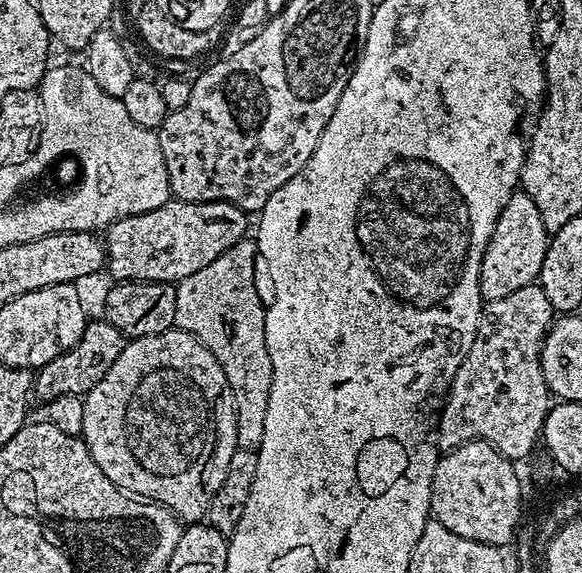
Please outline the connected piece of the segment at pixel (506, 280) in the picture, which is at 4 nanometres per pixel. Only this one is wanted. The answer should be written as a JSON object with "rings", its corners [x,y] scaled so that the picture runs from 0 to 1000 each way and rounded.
{"rings":[[[887,330],[869,349],[823,464],[823,503],[832,524],[875,518],[875,511],[921,492],[930,476],[930,455],[936,455],[943,407],[930,386],[930,372],[923,372],[923,358],[916,358],[916,344]]]}

